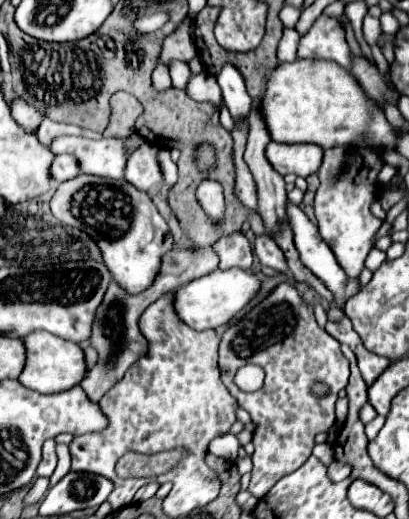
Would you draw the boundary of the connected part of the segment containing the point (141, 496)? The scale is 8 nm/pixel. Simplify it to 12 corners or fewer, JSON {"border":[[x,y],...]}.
{"border":[[158,483],[144,485],[136,495],[134,503],[150,499],[158,491]]}

